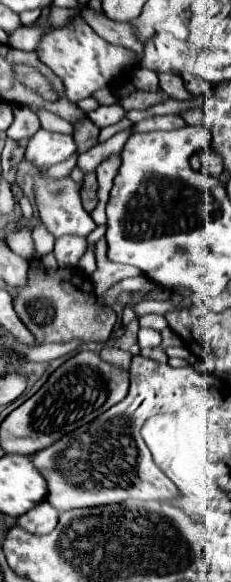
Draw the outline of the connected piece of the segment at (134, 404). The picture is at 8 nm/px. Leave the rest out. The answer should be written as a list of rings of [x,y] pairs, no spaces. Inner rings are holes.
[[[134,355],[130,365],[130,393],[124,397],[124,401],[110,407],[92,423],[82,425],[70,435],[64,435],[50,447],[28,455],[48,483],[46,501],[62,513],[76,507],[122,503],[126,499],[164,501],[176,497],[176,485],[170,483],[170,479],[164,477],[154,463],[140,429],[150,417],[188,405],[190,381],[206,381],[206,377],[190,365],[174,369],[168,363]]]

